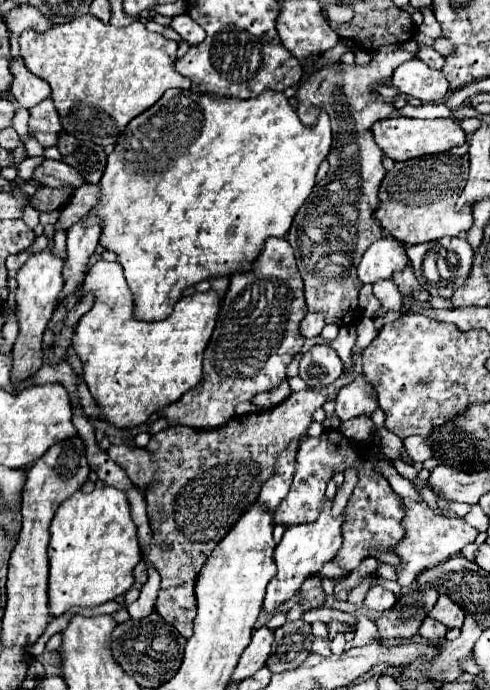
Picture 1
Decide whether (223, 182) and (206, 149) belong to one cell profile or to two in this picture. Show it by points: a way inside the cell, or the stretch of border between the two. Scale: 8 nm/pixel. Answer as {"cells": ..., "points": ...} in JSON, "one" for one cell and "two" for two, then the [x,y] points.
{"cells":"one","points":[[215,166]]}

